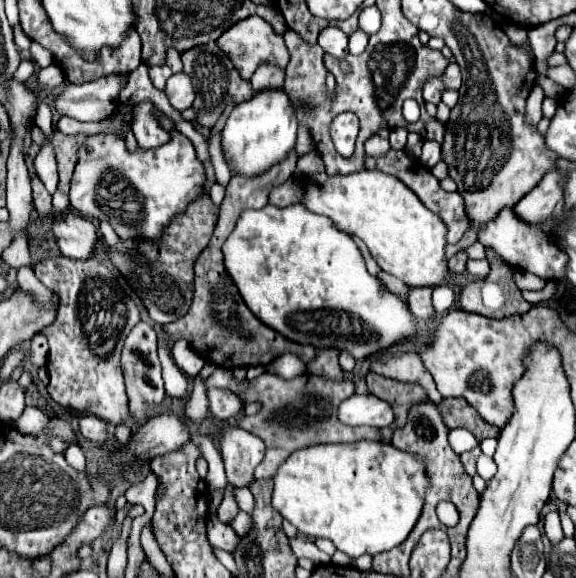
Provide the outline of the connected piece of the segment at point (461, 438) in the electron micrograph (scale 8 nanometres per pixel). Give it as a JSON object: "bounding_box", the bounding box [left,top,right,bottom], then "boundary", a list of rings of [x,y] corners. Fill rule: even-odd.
{"bounding_box":[448,428,478,454],"boundary":[[[454,428],[450,430],[450,436],[448,436],[448,442],[450,442],[450,448],[456,452],[456,454],[462,454],[466,450],[472,450],[474,446],[478,446],[478,440],[464,428]]]}

